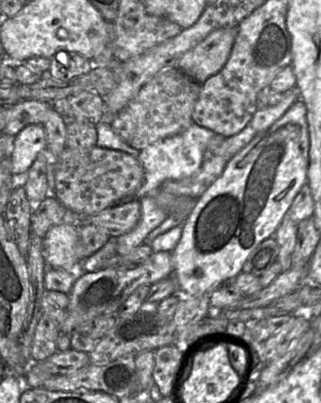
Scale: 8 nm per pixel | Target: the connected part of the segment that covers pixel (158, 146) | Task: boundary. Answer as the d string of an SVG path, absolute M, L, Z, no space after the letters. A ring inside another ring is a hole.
M192 123L183 132L159 140L141 150L137 158L144 169L144 180L134 198L153 196L166 180L181 181L195 175L202 165L206 147L215 134L209 129Z

